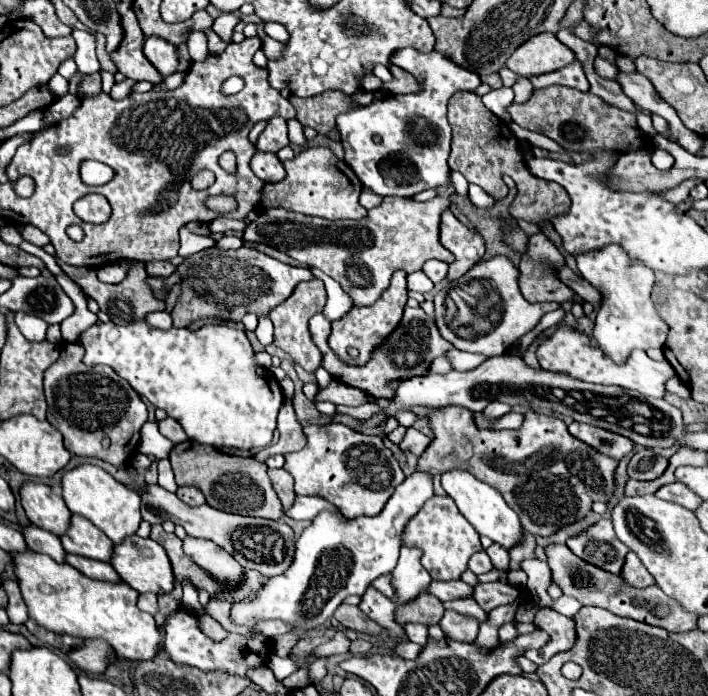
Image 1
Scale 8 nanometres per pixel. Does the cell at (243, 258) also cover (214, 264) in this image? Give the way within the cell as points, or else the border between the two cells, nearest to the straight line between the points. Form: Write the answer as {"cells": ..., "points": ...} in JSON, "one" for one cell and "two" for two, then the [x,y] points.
{"cells":"one","points":[[236,263]]}

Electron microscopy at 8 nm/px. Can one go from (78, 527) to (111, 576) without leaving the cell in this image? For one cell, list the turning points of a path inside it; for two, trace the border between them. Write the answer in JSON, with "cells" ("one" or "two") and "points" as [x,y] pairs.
{"cells":"two","points":[[68,553],[78,554],[79,556],[85,556],[85,558],[92,558],[93,560],[102,560],[103,562],[110,562]]}

